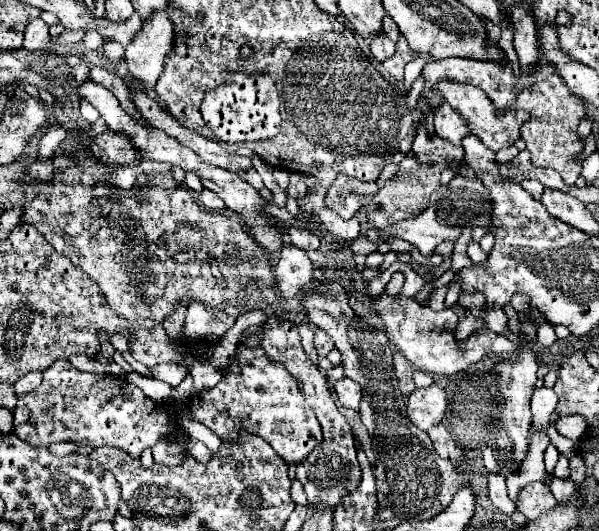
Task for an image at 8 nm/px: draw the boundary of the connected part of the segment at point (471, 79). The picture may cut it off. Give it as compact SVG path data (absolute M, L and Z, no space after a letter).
M541 56L541 64L537 66L537 72L535 74L531 74L531 76L527 76L527 74L523 74L519 80L515 80L515 74L513 74L513 70L511 70L511 66L509 66L509 62L481 62L481 60L467 60L467 58L445 58L445 60L431 60L431 62L427 62L425 64L425 68L423 68L423 72L421 72L421 76L423 76L423 80L425 80L425 84L423 84L423 92L421 92L421 96L419 98L425 98L429 104L429 108L431 110L435 110L437 106L441 106L441 102L443 102L443 96L441 96L441 92L437 92L437 82L441 82L441 80L453 80L453 82L465 82L465 84L473 84L473 86L477 86L477 88L481 88L487 96L489 96L489 100L495 104L495 108L507 108L507 106L511 106L513 102L515 102L515 98L517 98L517 94L525 88L525 86L529 86L529 84L535 84L535 82L541 82L541 80L545 80L547 76L551 76L551 74L555 74L555 70L545 62L545 58Z

